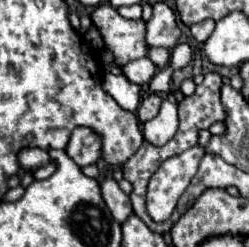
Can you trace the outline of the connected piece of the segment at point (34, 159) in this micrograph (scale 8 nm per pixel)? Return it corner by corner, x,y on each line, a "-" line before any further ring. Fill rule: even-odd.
23,148
19,152
19,164
21,164
21,168
33,172
33,170
49,164
49,154
41,148

